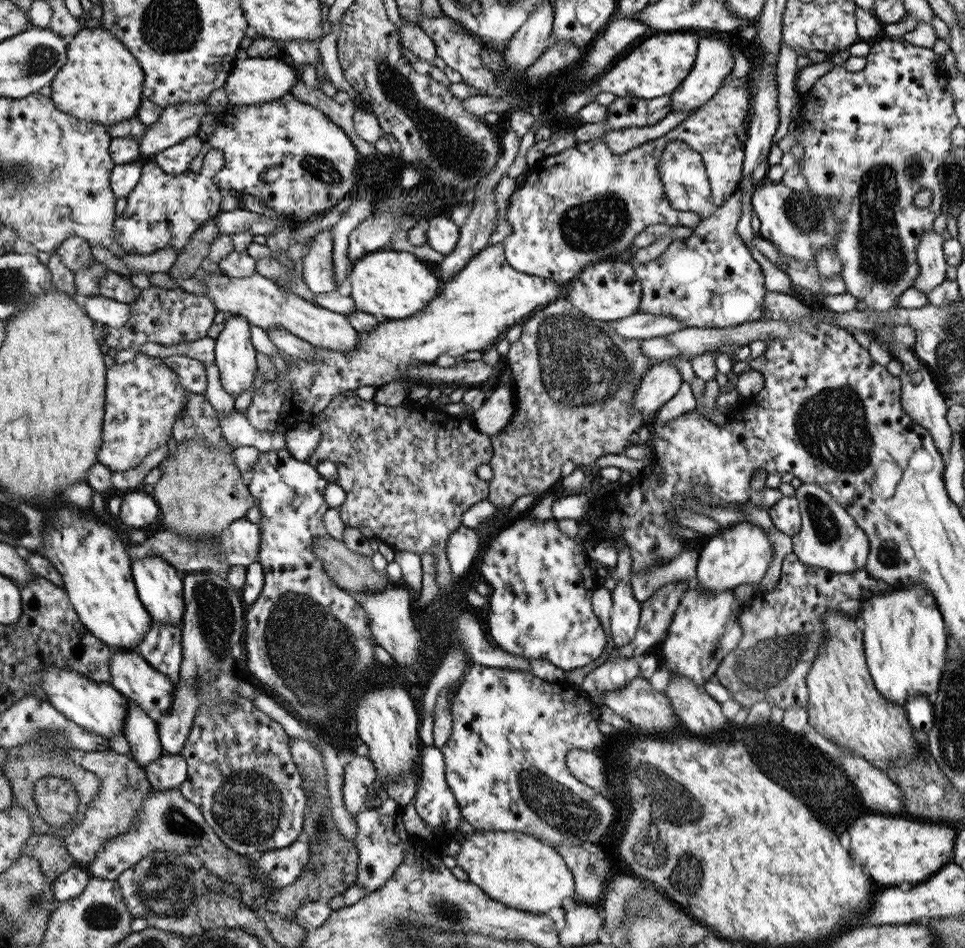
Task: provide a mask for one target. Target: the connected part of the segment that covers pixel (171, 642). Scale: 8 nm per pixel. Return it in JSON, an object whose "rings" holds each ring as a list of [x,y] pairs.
{"rings":[[[154,623],[142,639],[139,652],[158,672],[165,673],[174,685],[180,682],[182,667],[181,627]]]}

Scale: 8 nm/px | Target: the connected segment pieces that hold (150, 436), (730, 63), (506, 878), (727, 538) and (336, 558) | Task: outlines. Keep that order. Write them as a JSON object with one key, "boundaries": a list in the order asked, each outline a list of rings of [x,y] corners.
{"boundaries":[[[[139,353],[132,361],[126,358],[126,363],[120,364],[116,360],[115,363],[111,362],[106,372],[104,440],[98,452],[97,462],[104,464],[111,472],[126,472],[136,468],[150,452],[168,443],[175,420],[186,408],[188,395],[190,391],[180,384],[176,372],[161,358]]],[[[718,35],[700,39],[692,70],[678,86],[678,89],[671,94],[672,108],[670,108],[670,113],[700,108],[718,93],[724,80],[734,70],[734,53],[732,53],[732,50],[735,47],[737,47],[736,41],[728,42],[724,38],[719,38]]],[[[474,829],[461,842],[456,862],[461,875],[509,908],[546,915],[552,908],[562,907],[564,898],[578,900],[573,874],[557,849],[529,834]]],[[[744,520],[741,523],[723,529],[722,532],[709,537],[699,551],[699,564],[696,581],[706,591],[724,591],[735,589],[740,584],[760,584],[763,575],[772,565],[776,549],[768,540],[770,533],[755,524],[754,521]]],[[[333,537],[314,539],[314,553],[325,572],[346,591],[378,591],[393,583],[385,572],[373,569],[371,558],[346,547]]]]}

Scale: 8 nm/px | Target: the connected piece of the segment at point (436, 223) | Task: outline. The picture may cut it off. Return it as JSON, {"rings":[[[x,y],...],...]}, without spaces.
{"rings":[[[434,216],[426,223],[427,244],[444,256],[450,254],[459,239],[459,226],[448,216]]]}

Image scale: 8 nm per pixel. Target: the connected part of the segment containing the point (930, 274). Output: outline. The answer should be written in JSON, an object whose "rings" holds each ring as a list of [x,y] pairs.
{"rings":[[[933,227],[922,235],[917,245],[919,274],[912,286],[914,289],[928,294],[938,283],[946,279],[948,263],[944,259],[944,241],[942,234],[936,233]]]}

